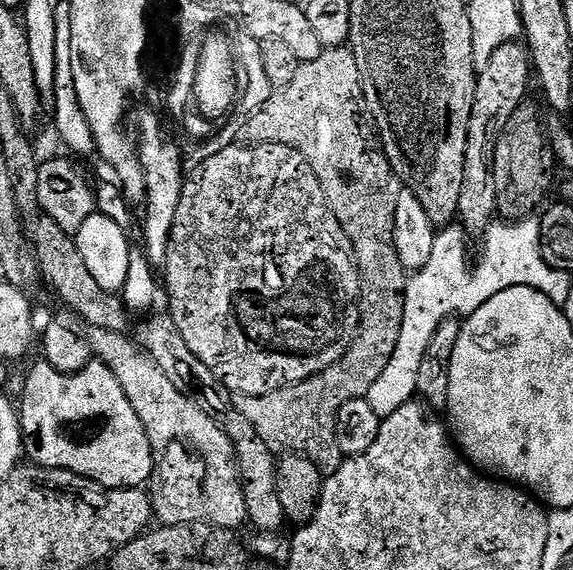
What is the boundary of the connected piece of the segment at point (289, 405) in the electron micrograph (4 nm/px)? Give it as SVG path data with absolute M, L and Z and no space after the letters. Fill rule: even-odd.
M346 46L324 50L321 57L308 63L300 63L291 84L272 93L269 101L265 101L265 105L261 105L246 123L248 144L285 145L297 149L311 162L337 221L341 221L345 233L351 238L355 260L359 262L361 318L359 334L355 336L350 349L329 369L297 385L264 395L235 395L233 399L234 410L239 411L241 417L245 417L249 425L253 425L253 429L257 429L257 437L261 437L261 441L265 441L271 451L309 457L309 461L313 461L313 465L317 465L317 469L324 476L328 476L342 465L345 458L337 443L338 410L354 398L366 399L373 381L377 381L377 377L385 373L385 365L389 365L389 357L393 357L393 349L397 349L397 337L401 337L409 273L401 265L401 257L395 248L393 229L397 197L405 188L385 157L383 142L379 139L379 130L375 127L373 113L369 109L369 101L365 101L365 89L361 73L357 69L355 54Z

